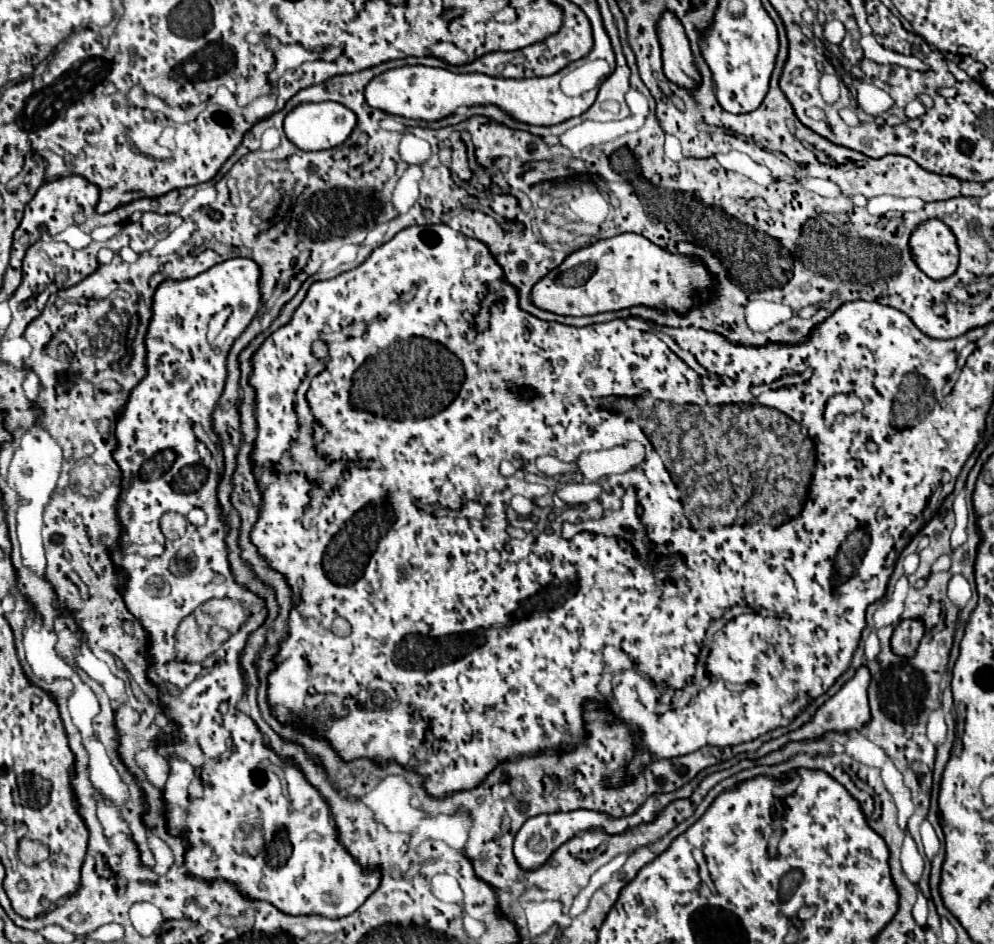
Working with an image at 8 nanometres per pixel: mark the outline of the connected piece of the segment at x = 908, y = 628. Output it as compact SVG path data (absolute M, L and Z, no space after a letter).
M920 618L902 620L892 634L892 650L898 656L908 656L916 650L922 636L924 636L924 624Z

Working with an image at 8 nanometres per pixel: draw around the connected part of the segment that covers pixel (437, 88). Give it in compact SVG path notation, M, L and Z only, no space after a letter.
M402 66L386 70L374 80L370 80L370 84L366 86L366 102L372 108L414 120L440 120L448 114L454 114L456 108L460 106L496 104L520 122L550 126L560 124L572 116L580 116L596 100L596 92L586 92L578 98L562 94L560 80L564 76L566 68L560 70L558 76L536 76L516 80L516 78L494 78L486 74L454 74L450 70L430 66Z

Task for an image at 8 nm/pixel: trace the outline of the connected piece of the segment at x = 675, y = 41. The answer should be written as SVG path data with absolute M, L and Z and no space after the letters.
M664 10L660 14L656 22L656 34L662 48L662 62L664 62L666 78L684 88L698 86L700 74L694 66L690 42L684 34L680 20L674 16L674 12Z

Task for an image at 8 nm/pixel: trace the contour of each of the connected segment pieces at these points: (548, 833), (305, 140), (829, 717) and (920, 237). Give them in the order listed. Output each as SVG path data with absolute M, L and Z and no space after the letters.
M704 770L696 780L692 780L690 784L684 784L682 788L678 788L678 792L666 792L666 794L658 794L658 796L650 796L650 800L646 800L646 804L642 804L642 808L638 808L638 812L634 812L634 816L622 816L622 818L614 818L614 816L606 816L604 812L582 812L580 810L574 810L574 812L552 812L552 814L540 814L540 816L534 816L530 820L524 822L524 826L518 830L516 834L516 840L514 840L514 856L518 860L518 864L526 870L530 868L538 868L540 864L546 862L546 858L556 850L560 848L566 840L570 840L572 836L580 834L580 832L586 832L590 828L602 828L604 832L608 834L620 834L632 826L638 826L642 822L652 822L654 816L664 810L664 806L672 800L678 800L678 798L686 798L692 794L694 786L698 786L698 780L704 778L706 774L710 774L710 770Z
M310 102L296 106L286 118L284 118L284 132L292 144L296 144L300 150L328 150L334 146L340 146L346 142L356 128L356 114L346 108L340 102Z
M860 666L832 698L828 698L814 718L802 726L802 740L806 738L818 738L820 734L828 730L838 732L850 732L860 730L870 720L870 708L868 708L868 682L870 682L870 670L866 666Z
M926 220L926 222L922 222L916 228L916 232L912 234L910 246L912 246L914 260L920 262L920 268L930 278L944 280L956 271L959 262L958 246L956 246L956 240L954 240L950 228L944 222L940 222L940 220Z

